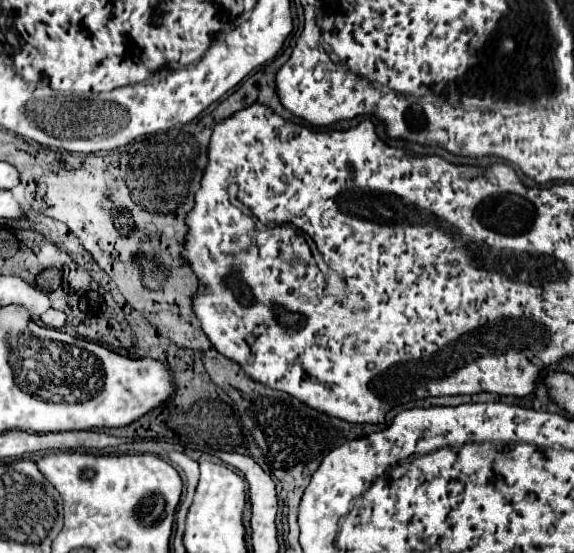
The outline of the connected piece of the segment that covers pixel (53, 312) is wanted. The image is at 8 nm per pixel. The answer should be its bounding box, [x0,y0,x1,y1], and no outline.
[41,309,67,329]

